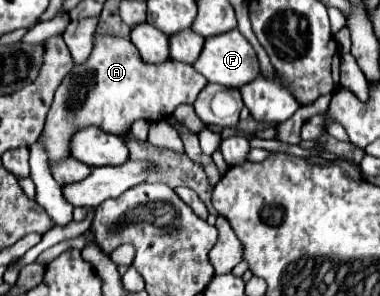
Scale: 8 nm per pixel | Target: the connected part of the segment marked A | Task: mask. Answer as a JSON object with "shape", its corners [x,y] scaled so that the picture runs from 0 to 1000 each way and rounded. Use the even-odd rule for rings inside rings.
{"shape":[[[258,125],[237,193],[195,220],[147,301],[142,348],[121,389],[116,443],[100,483],[116,483],[132,551],[184,530],[184,483],[200,443],[221,429],[258,429],[279,449],[337,449],[363,402],[421,409],[442,402],[479,348],[511,348],[521,314],[542,294],[542,267],[489,213],[442,199],[421,220],[395,220],[368,199],[358,159],[311,125]]]}

